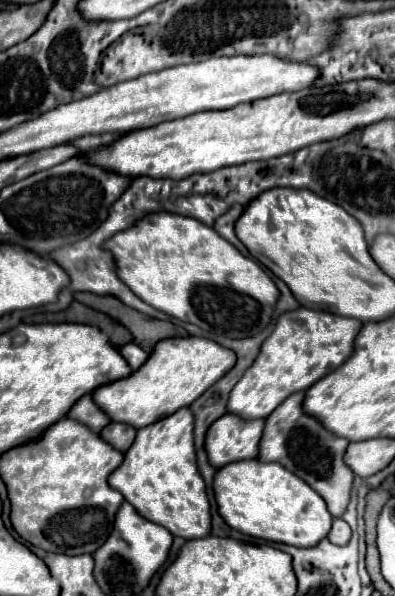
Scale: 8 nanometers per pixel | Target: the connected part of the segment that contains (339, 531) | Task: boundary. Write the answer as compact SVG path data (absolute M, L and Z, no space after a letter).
M334 519L332 529L328 533L328 539L334 545L346 545L350 541L350 527L348 527L348 523L342 521L342 519Z

